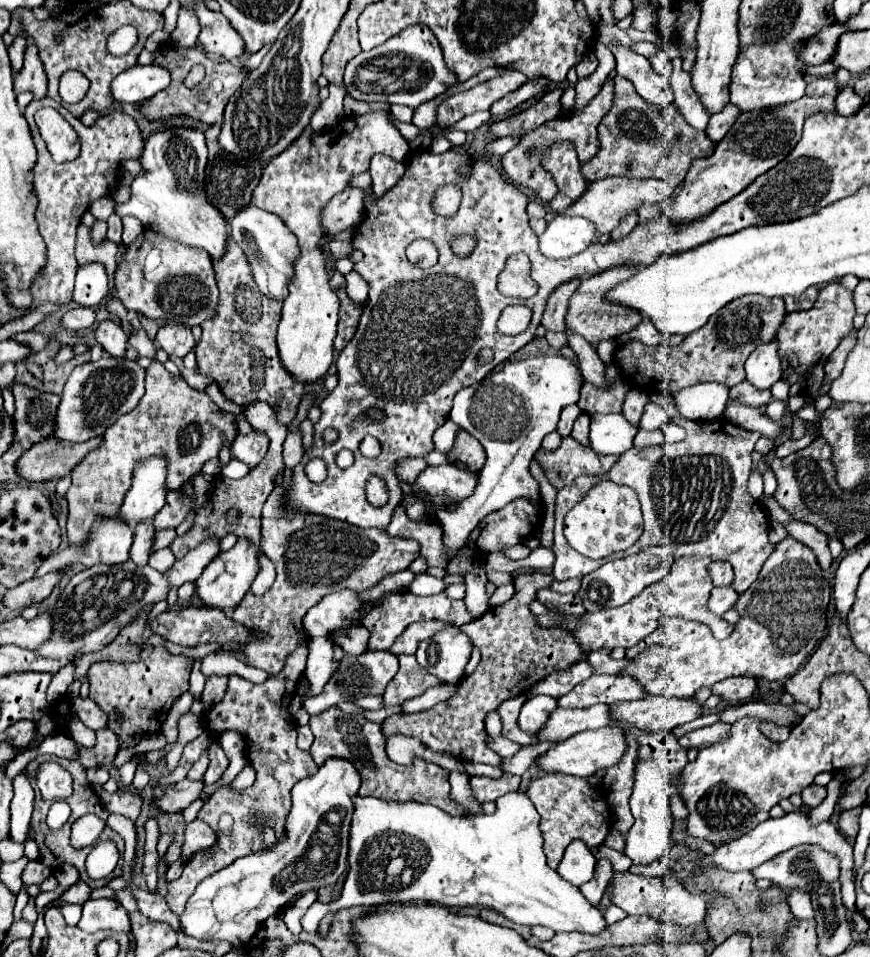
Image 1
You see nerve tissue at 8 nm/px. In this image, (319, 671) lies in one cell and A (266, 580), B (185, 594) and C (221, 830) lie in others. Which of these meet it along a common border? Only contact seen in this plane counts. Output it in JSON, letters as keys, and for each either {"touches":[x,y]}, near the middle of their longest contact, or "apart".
{"A":"apart","B":"apart","C":{"touches":[306,659]}}

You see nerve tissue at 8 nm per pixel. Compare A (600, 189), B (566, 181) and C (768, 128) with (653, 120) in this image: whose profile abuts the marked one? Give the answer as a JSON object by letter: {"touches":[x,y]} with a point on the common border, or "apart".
{"A":{"touches":[635,177]},"B":{"touches":[581,173]},"C":{"touches":[690,165]}}

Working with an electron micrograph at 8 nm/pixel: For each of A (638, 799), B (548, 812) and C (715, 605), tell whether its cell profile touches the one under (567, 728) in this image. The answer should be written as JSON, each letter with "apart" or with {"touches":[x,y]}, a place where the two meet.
{"A":"apart","B":"apart","C":"apart"}

